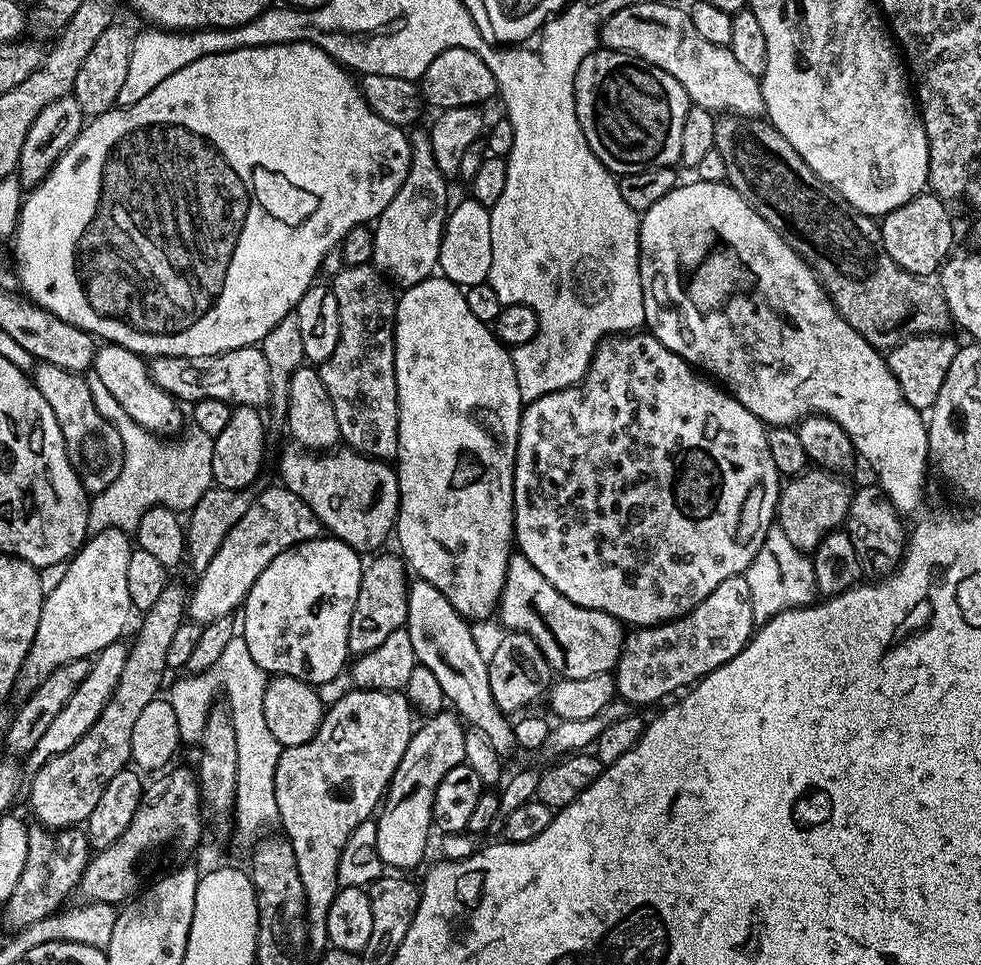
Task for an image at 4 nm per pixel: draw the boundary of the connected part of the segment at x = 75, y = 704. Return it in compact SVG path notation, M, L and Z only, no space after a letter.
M117 642L96 653L90 674L86 674L82 686L78 686L78 690L70 694L70 702L62 706L62 711L54 717L44 737L38 741L38 746L34 746L34 750L30 750L30 754L26 757L26 768L28 764L29 773L42 770L47 760L70 750L70 746L74 746L74 742L78 742L78 738L82 738L82 734L86 734L86 730L90 730L90 726L98 722L98 714L102 714L106 702L110 702L110 694L114 694L114 688L118 686L118 678L122 678L122 668L126 666L129 649L127 643Z

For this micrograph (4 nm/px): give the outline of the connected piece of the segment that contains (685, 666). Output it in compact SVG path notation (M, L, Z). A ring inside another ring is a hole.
M744 575L718 582L716 589L685 616L664 624L640 626L625 635L624 649L614 669L617 697L632 706L652 704L671 692L695 685L748 645L756 623Z

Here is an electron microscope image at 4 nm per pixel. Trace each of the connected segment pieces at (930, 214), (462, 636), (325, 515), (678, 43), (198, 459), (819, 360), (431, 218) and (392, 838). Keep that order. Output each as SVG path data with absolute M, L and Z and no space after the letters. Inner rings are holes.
M921 194L898 206L898 210L889 212L879 221L880 237L886 246L886 254L890 254L890 258L894 258L902 270L915 276L928 278L939 273L944 261L953 251L952 216L948 213L948 208L949 205L940 197Z
M419 578L413 579L408 586L408 623L406 625L410 634L410 642L414 645L417 665L426 667L434 674L435 681L442 688L445 701L454 709L455 715L468 723L469 729L486 734L490 738L490 746L501 754L507 754L516 748L516 739L512 729L513 721L496 705L494 694L490 694L490 674L488 673L488 661L485 653L480 653L476 645L476 636L472 633L473 625L464 619L454 606L446 599L446 594L438 590L438 586L430 586L430 582Z
M291 446L280 456L280 476L283 487L298 494L310 510L320 519L321 525L328 528L335 539L351 546L361 554L376 554L393 535L396 526L396 515L400 509L400 487L396 477L395 467L383 460L375 460L373 456L363 456L347 446L340 446L332 450L314 452L299 446Z
M629 2L625 8L618 10L600 29L600 44L613 48L615 52L629 52L631 56L639 56L647 64L666 70L686 90L689 101L697 108L704 108L713 114L731 114L733 116L759 117L764 112L764 99L760 89L760 81L750 75L737 62L729 48L714 46L714 42L706 42L698 30L694 30L694 22L687 11L675 8L672 4L636 4Z
M89 375L87 382L90 386L90 394L94 398L94 406L98 406L98 414L102 414L116 425L124 443L124 461L118 478L114 478L114 482L110 482L110 486L106 486L104 492L95 493L91 497L88 506L89 533L101 532L107 528L117 528L129 534L135 533L138 522L142 522L142 514L146 514L146 510L151 508L170 508L177 514L184 514L191 510L198 502L198 498L202 498L202 494L209 492L214 484L212 479L213 437L202 434L202 430L193 427L189 427L188 433L185 431L179 438L164 439L154 432L147 432L142 426L138 426L138 422L134 422L134 418L130 418L130 414L126 414L126 410L118 404L114 394L110 394L110 390L106 390L102 382L98 382L96 375Z
M699 178L693 181L693 184L681 183L674 190L670 190L666 198L654 202L654 206L650 206L650 210L646 210L640 216L640 277L647 331L654 338L658 338L658 342L662 342L666 350L674 350L674 354L688 361L693 368L703 370L713 381L731 389L737 402L746 406L746 410L750 410L750 414L764 421L765 425L796 422L813 414L836 420L838 426L842 426L842 430L846 430L846 434L851 438L859 459L864 459L876 471L878 487L888 495L896 511L901 514L914 511L924 500L924 479L928 476L928 468L930 472L928 426L921 409L910 406L910 402L902 398L902 390L898 390L898 382L888 368L887 359L882 355L881 349L866 342L866 338L858 334L858 330L854 330L854 326L850 326L850 322L846 322L842 314L838 314L838 310L832 304L832 297L825 292L824 285L820 283L820 277L787 244L782 234L778 234L778 230L774 230L774 226L770 226L770 222L766 222L766 218L758 214L758 210L748 205L746 198L742 198L738 190L734 190L727 182L715 184Z
M416 126L407 133L407 137L412 151L410 170L406 174L406 182L402 182L390 206L386 206L380 219L375 221L376 237L372 255L372 264L389 281L397 285L400 283L400 286L422 282L437 271L440 243L444 237L444 226L448 223L450 211L450 180L442 170L438 170L438 162L434 162L434 146L430 146L428 132Z
M443 710L429 720L432 720L429 724L421 728L419 725L418 730L413 731L408 752L402 754L402 762L398 762L394 770L382 807L375 817L378 854L388 870L408 870L404 868L414 867L423 858L428 848L428 831L434 828L432 809L434 794L438 794L438 782L446 778L452 769L452 761L458 756L457 717L451 711Z

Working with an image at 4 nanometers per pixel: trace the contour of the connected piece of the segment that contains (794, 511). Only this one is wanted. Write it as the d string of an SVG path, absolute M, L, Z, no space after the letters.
M819 466L809 467L799 476L791 477L781 487L780 500L776 503L775 523L794 542L799 552L808 554L819 546L826 534L837 531L848 517L853 489L847 488L835 471Z

